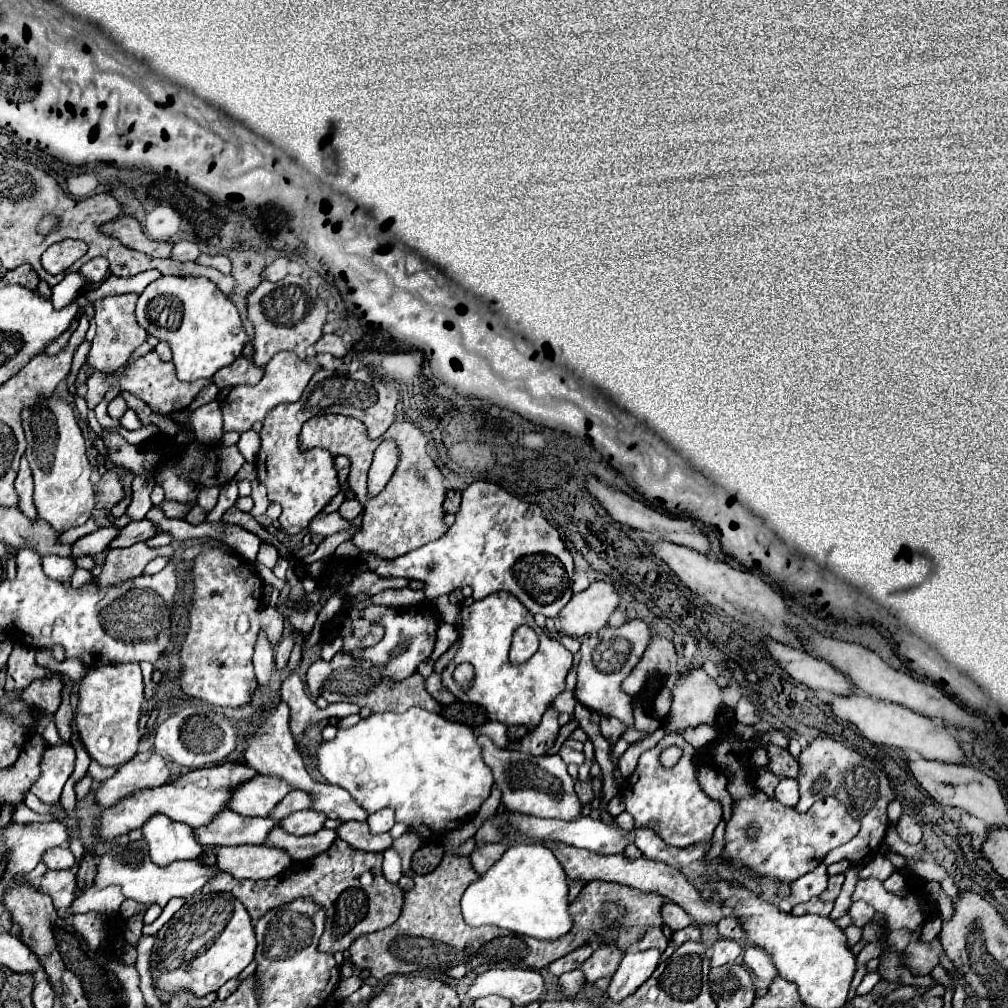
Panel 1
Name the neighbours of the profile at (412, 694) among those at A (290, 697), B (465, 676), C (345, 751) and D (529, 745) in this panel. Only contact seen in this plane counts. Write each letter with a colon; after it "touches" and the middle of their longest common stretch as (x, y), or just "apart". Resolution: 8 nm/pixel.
A: touches (306, 690)
B: apart
C: touches (407, 710)
D: apart

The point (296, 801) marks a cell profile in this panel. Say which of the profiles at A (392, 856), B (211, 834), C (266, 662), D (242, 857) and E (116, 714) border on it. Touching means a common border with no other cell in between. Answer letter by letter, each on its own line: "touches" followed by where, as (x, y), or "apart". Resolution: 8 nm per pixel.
A: apart
B: touches (274, 818)
C: apart
D: apart
E: apart

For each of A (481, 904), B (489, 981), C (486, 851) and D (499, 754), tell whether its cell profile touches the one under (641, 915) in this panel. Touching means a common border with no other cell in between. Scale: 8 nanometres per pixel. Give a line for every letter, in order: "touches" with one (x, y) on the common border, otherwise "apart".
A: touches (510, 929)
B: touches (513, 966)
C: touches (472, 866)
D: touches (500, 793)

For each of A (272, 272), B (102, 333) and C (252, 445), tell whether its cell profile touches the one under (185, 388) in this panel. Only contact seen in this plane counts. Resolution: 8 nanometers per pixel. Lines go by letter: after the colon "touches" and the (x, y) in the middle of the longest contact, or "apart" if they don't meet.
A: apart
B: touches (104, 370)
C: apart

